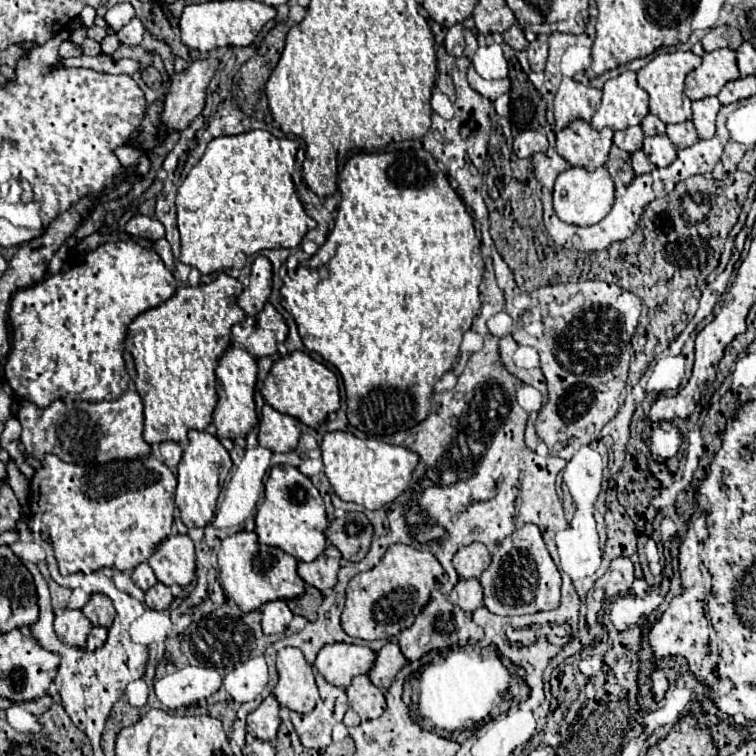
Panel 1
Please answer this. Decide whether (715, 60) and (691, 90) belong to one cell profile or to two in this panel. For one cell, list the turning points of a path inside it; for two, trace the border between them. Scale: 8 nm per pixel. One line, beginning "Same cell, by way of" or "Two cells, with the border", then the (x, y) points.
Same cell, by way of (702, 77), (694, 91)

